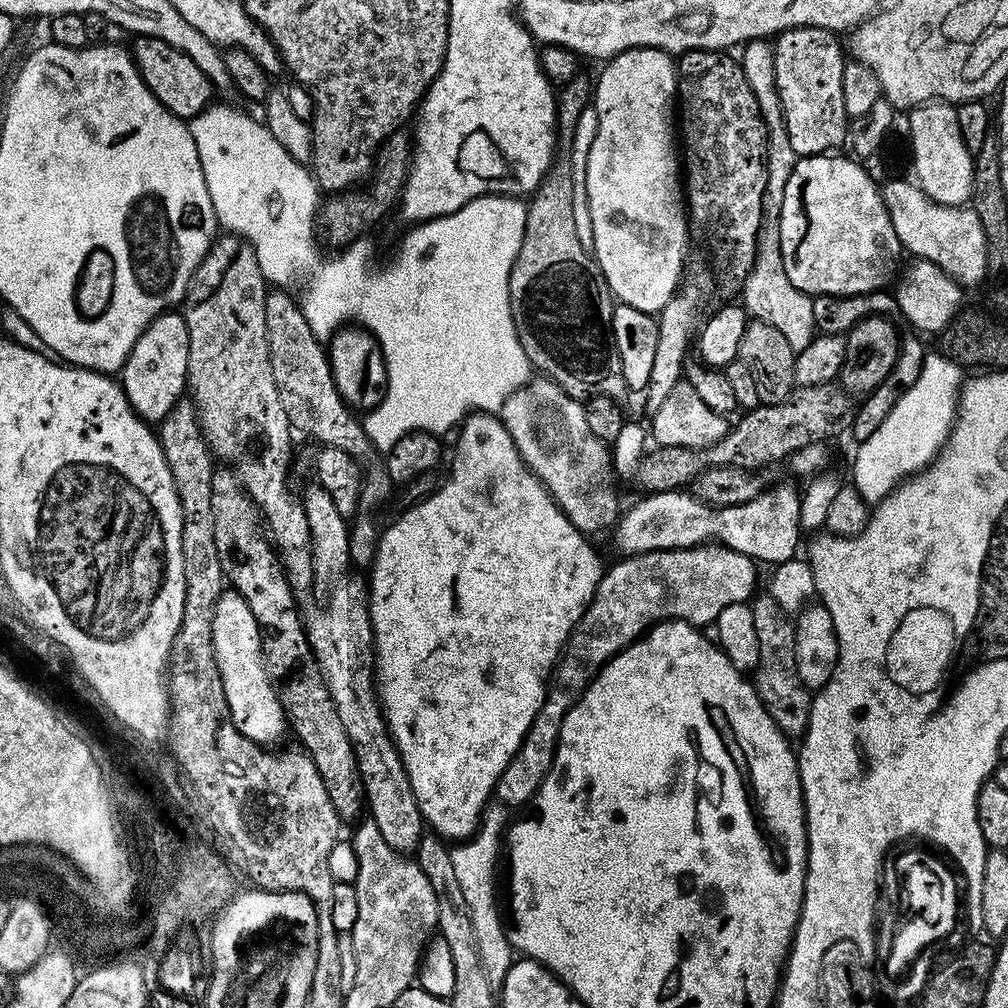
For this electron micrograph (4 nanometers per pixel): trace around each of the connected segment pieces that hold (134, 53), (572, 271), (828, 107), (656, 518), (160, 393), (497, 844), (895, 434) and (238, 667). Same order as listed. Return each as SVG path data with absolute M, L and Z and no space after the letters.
M137 35L133 40L136 41L130 44L130 55L136 62L144 85L151 90L154 98L158 98L158 102L162 102L162 106L166 106L166 110L188 122L209 107L211 100L208 99L214 95L212 83L185 52L162 42L162 38Z
M578 74L559 89L556 102L559 155L531 197L532 205L527 205L520 249L508 283L514 326L528 363L581 402L594 396L620 398L626 392L622 358L612 333L614 297L585 237L574 226L572 139L576 137L580 115L589 111L593 92L593 81L588 81L584 74Z
M825 28L791 29L792 44L784 46L784 68L780 68L780 81L776 90L780 93L781 106L784 108L784 120L788 131L788 141L797 157L818 156L831 153L841 143L845 143L850 117L846 114L846 106L842 102L842 70L846 63L846 52L840 49L841 37L835 32L827 32Z
M788 484L763 491L746 504L729 508L714 508L697 500L691 491L653 492L645 495L632 509L619 518L615 529L616 544L624 556L635 556L638 552L636 540L628 532L644 532L645 552L671 552L673 548L694 548L705 542L721 542L742 552L761 565L775 566L793 559L797 555L802 529L800 526L801 493Z
M169 310L150 326L134 342L128 361L122 369L122 387L130 406L145 422L159 422L167 418L172 408L181 403L188 383L188 355L190 338L186 322L179 311Z
M493 799L480 817L480 826L474 835L457 843L450 851L450 863L458 878L459 886L470 910L470 922L474 922L474 938L478 938L478 954L482 957L482 971L494 990L503 989L506 974L514 963L514 949L508 941L506 920L502 915L502 904L496 901L496 867L502 864L502 849L506 844L506 833L510 827L509 805Z
M943 354L925 355L922 374L918 382L898 398L894 410L886 414L886 422L870 434L870 438L859 441L856 461L852 464L851 483L862 493L869 505L875 506L905 478L929 467L940 455L952 425L958 415L958 397L962 387L961 365Z
M224 590L216 599L212 645L215 648L218 670L222 674L222 686L232 725L255 744L271 745L271 740L278 739L286 732L286 717L278 699L277 685L274 680L272 684L268 677L269 665L266 663L261 626L240 592Z

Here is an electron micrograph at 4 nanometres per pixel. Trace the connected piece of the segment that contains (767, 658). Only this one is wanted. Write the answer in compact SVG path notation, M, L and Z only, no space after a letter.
M760 595L750 604L752 624L758 634L760 646L760 663L754 672L754 683L764 708L770 718L774 718L776 725L784 731L784 735L800 738L808 730L813 693L800 676L800 663L796 657L796 626L793 617L784 612L772 596Z

